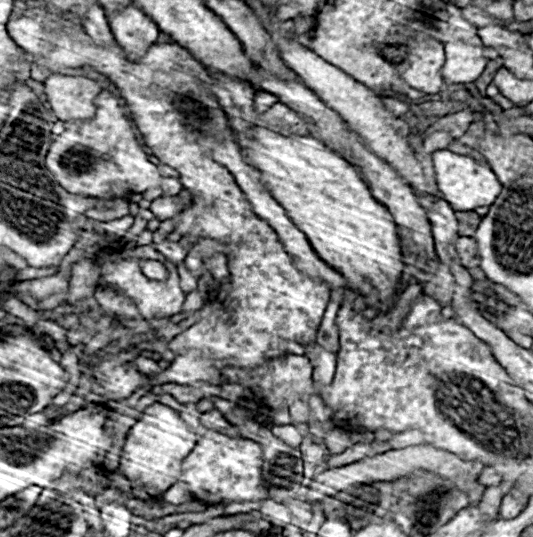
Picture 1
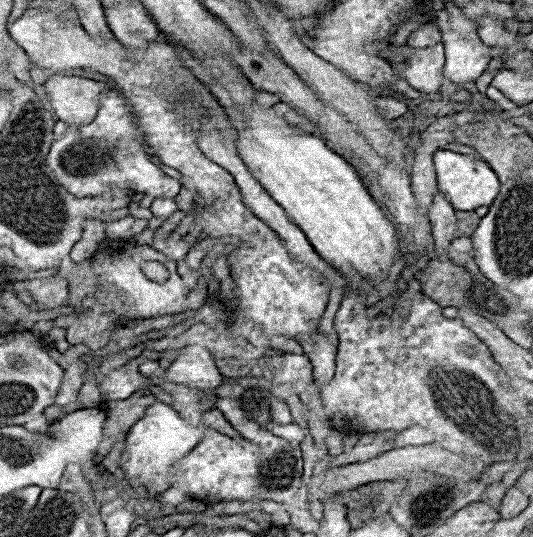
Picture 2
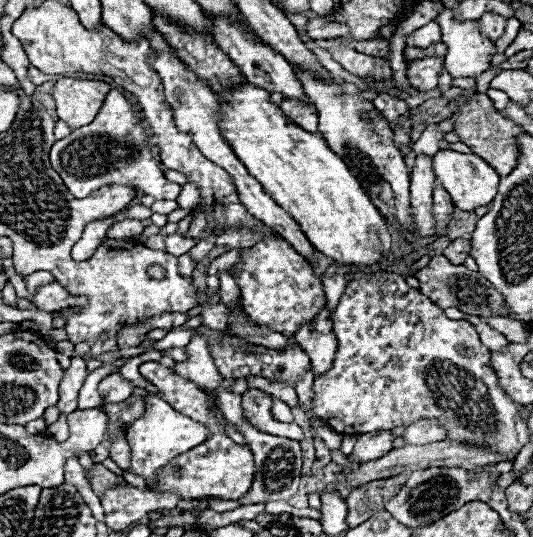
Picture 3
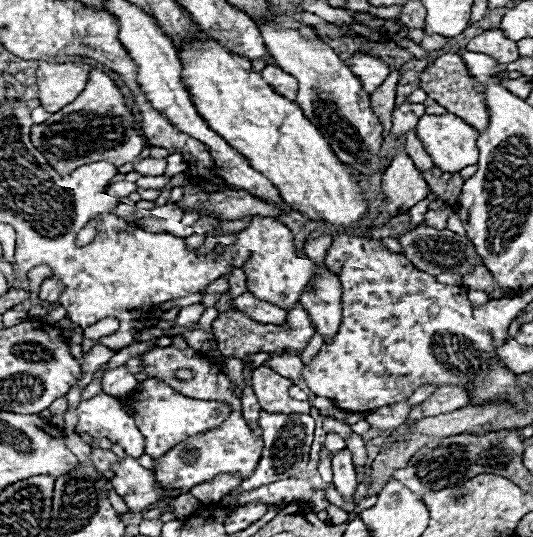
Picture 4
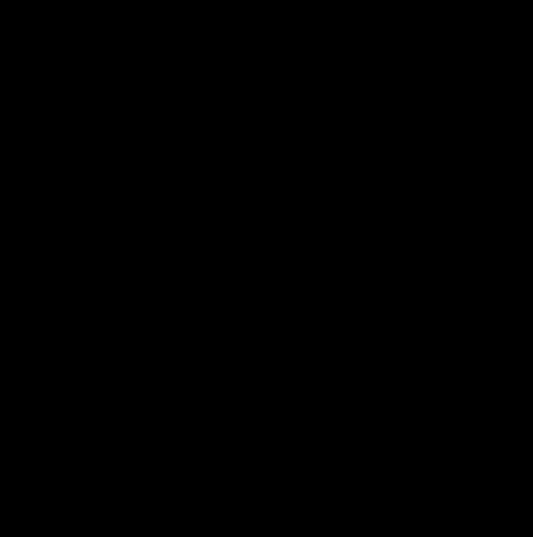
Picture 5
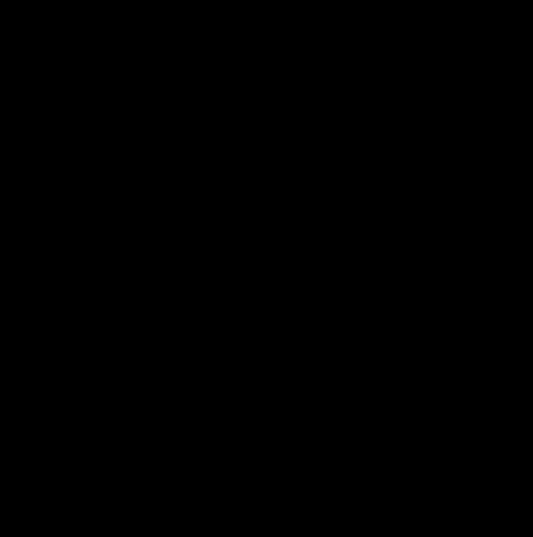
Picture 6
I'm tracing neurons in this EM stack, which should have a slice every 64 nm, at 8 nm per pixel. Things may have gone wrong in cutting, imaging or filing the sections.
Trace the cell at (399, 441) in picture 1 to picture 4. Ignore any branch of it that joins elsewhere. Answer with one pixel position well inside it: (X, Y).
(443, 401)

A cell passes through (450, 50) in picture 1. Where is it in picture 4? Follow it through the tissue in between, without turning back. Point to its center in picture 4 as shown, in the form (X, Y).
(448, 9)

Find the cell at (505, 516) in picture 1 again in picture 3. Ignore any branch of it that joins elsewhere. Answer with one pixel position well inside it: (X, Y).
(520, 498)

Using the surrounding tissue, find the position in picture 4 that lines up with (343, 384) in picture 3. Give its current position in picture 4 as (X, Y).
(351, 361)

